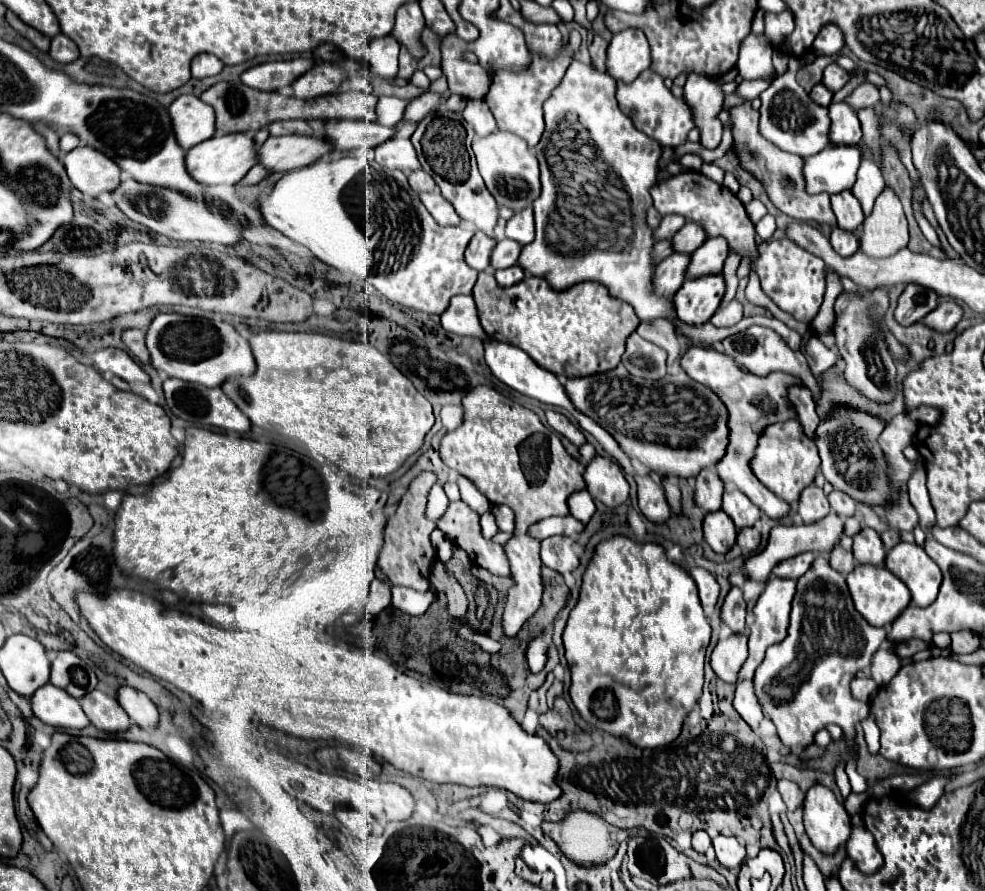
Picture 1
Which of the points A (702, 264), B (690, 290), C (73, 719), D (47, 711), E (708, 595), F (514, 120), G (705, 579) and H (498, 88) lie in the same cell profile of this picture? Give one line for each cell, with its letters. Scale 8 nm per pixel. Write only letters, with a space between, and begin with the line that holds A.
A
B
C D
E G
F H

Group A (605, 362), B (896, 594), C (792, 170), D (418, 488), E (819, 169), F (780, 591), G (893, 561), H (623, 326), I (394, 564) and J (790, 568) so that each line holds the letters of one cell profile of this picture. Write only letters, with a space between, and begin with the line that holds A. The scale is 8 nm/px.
A H
B
C
D I
E
F
G
J

